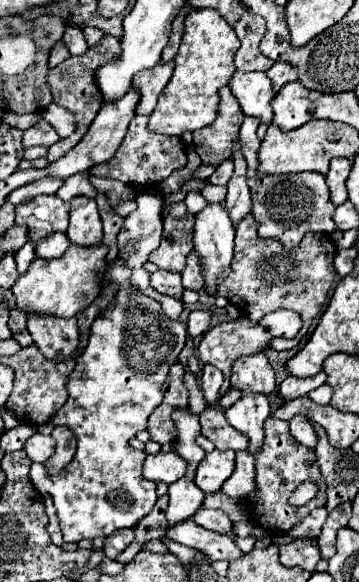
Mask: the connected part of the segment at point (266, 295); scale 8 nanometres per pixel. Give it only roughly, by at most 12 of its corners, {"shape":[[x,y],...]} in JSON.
{"shape":[[237,226],[231,274],[219,284],[251,322],[277,308],[307,336],[335,282],[337,248],[307,232],[291,252]]}

